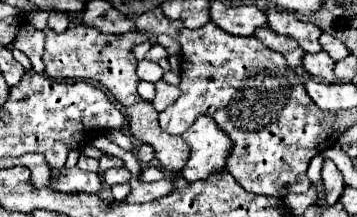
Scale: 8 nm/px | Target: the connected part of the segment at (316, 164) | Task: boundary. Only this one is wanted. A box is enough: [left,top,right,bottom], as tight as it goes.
[308,155,322,191]

